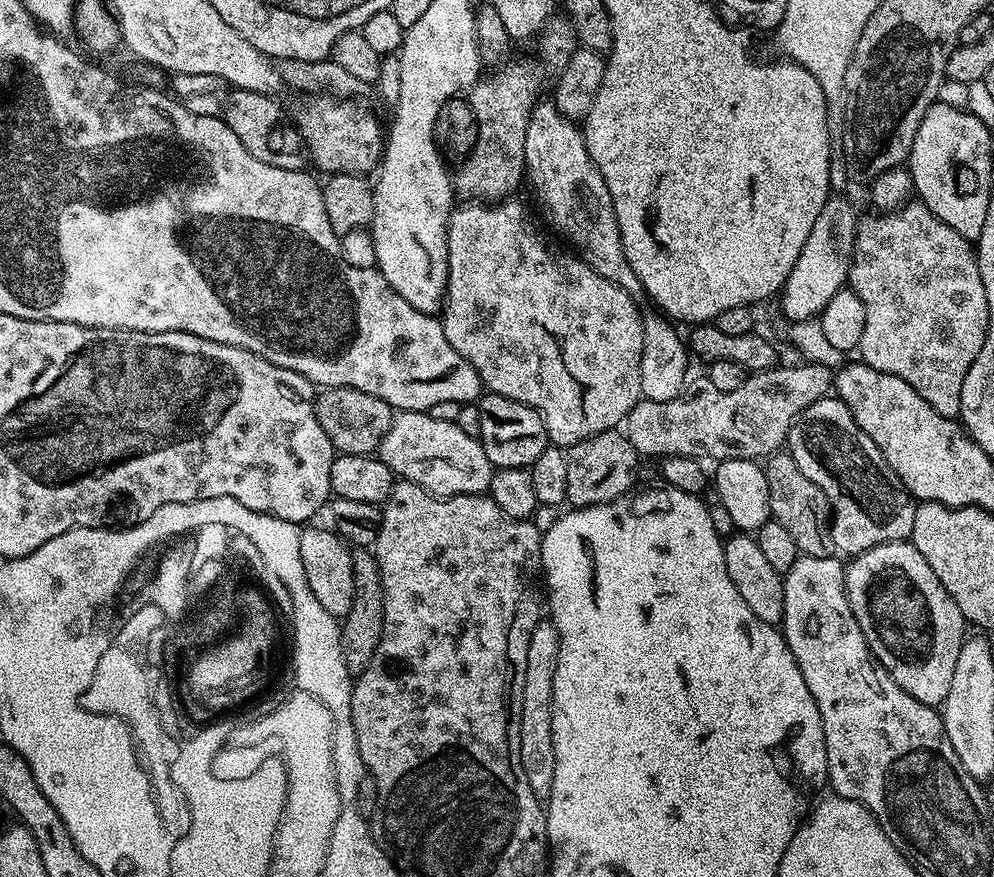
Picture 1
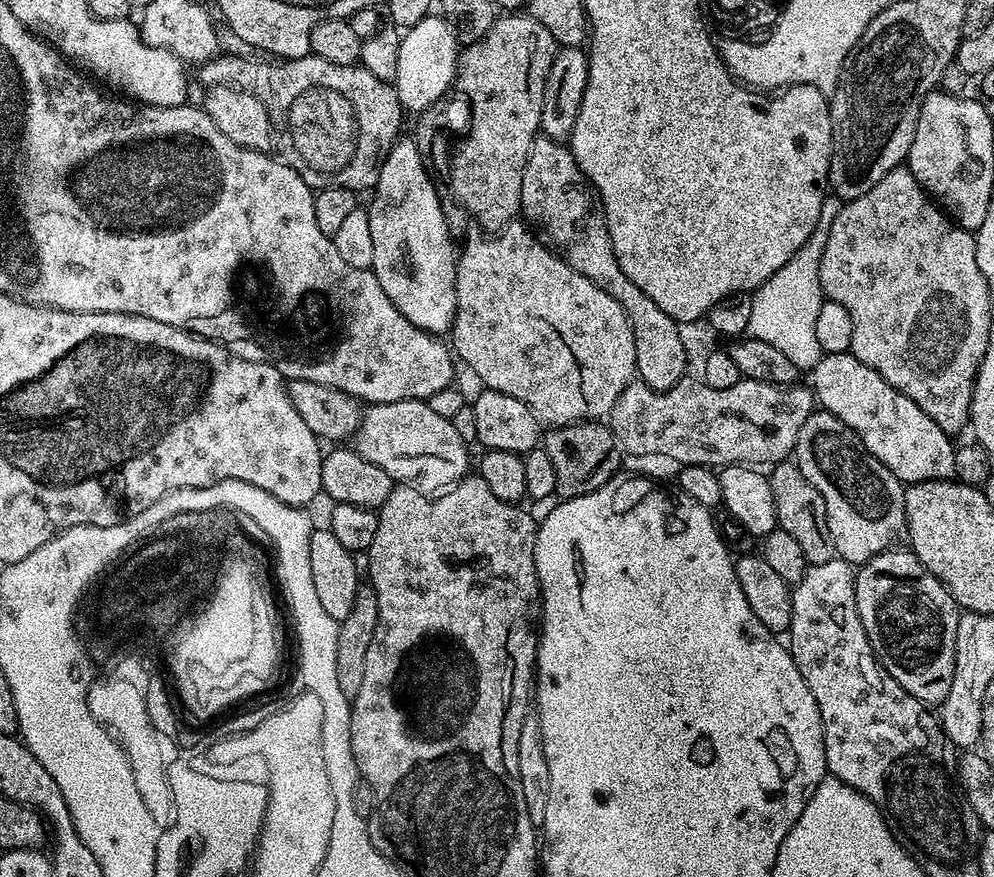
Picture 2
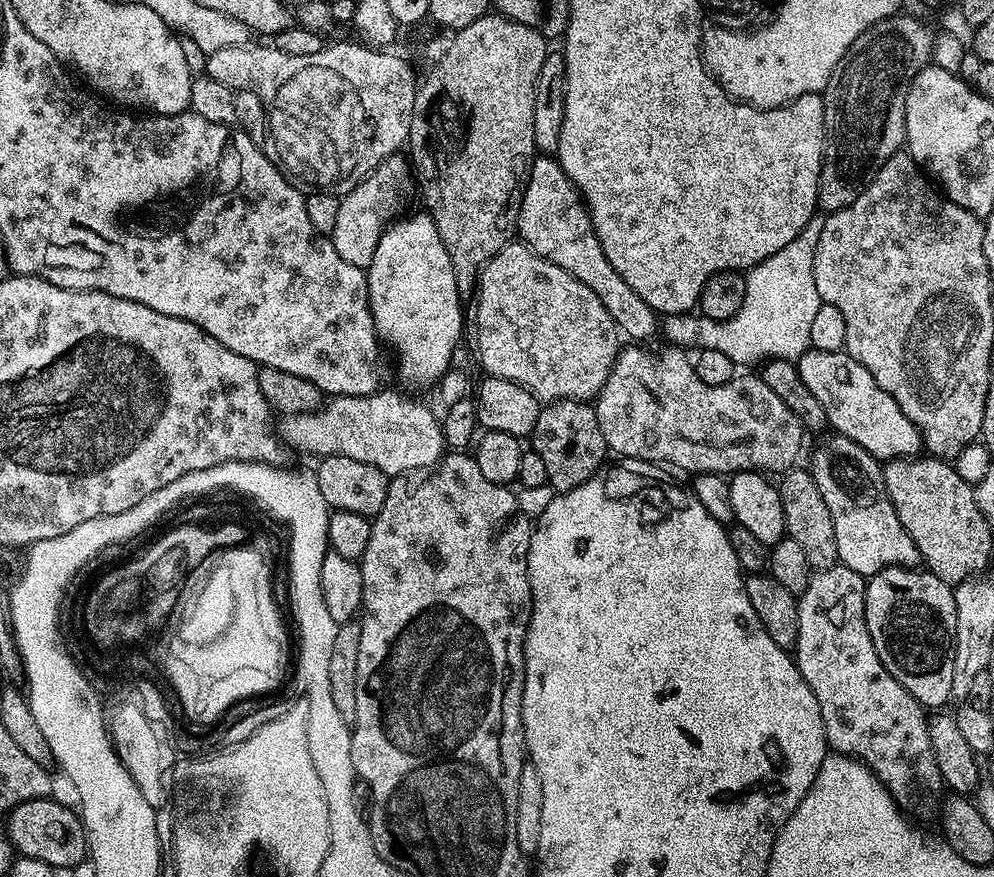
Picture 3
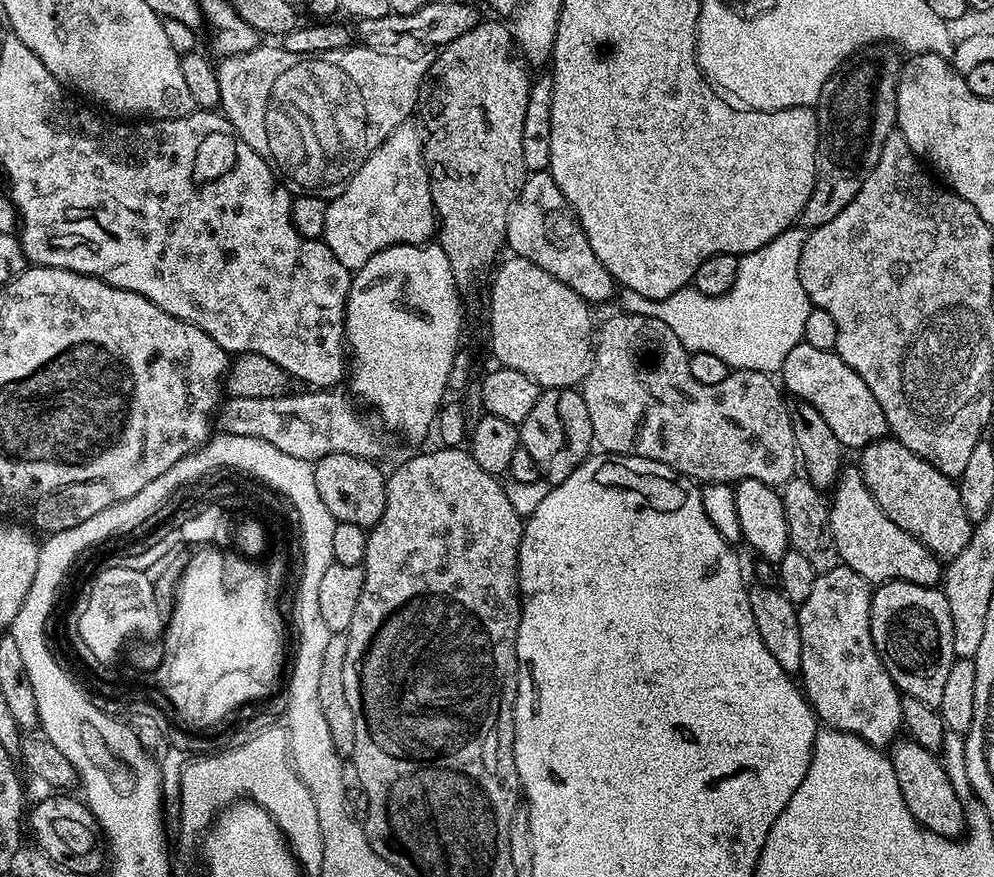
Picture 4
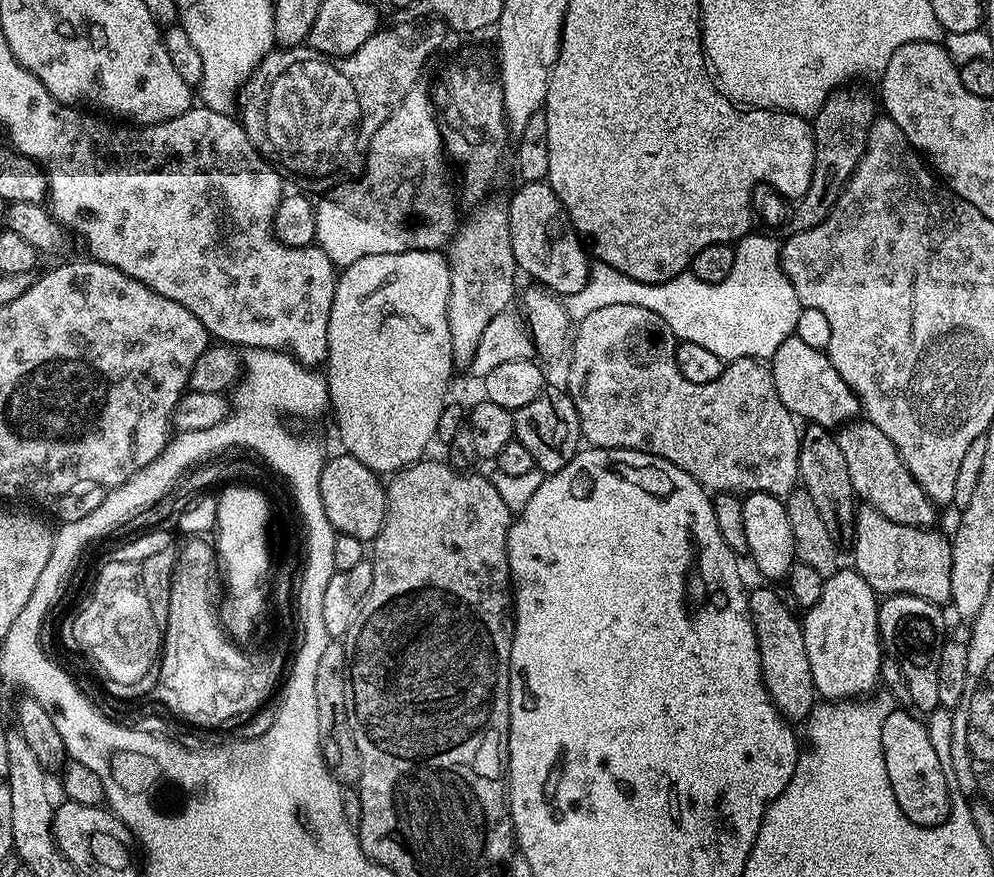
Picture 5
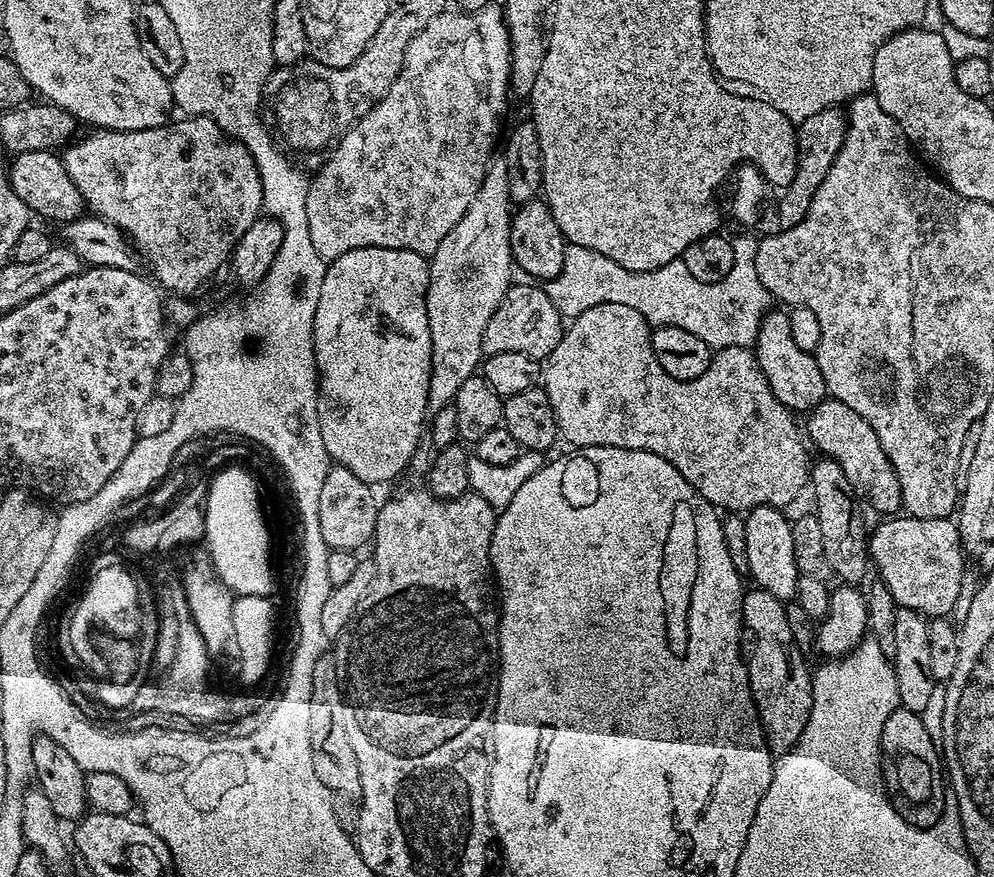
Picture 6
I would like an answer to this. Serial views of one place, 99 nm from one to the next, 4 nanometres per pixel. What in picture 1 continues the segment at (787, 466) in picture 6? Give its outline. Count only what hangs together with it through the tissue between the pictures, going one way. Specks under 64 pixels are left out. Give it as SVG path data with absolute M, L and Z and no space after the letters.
M799 362L793 368L777 366L768 368L765 372L751 373L739 386L738 390L722 393L717 387L712 386L706 378L693 379L685 387L684 392L670 402L650 402L641 399L628 411L626 421L626 435L634 450L641 456L713 456L713 461L722 460L755 460L767 458L773 452L779 452L785 447L788 431L793 422L807 410L814 402L823 396L829 395L834 388L833 369L821 364Z

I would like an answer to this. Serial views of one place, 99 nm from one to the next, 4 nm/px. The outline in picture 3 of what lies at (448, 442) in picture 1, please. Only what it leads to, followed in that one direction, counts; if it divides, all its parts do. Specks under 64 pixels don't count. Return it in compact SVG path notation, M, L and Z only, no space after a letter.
M381 390L368 396L334 396L317 412L285 416L279 422L278 435L289 449L309 452L315 458L354 458L378 466L390 478L423 473L439 464L446 452L437 413L435 416L426 405L400 392Z

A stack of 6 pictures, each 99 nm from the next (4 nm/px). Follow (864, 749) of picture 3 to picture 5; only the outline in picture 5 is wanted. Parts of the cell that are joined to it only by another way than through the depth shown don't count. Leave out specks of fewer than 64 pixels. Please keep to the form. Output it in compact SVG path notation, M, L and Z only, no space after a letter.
M841 567L840 571L825 579L818 602L814 602L814 606L810 606L802 616L806 658L810 662L810 674L817 697L828 702L852 702L867 697L873 691L871 688L877 687L882 659L879 613L877 592L868 585L866 578L862 578L862 574L856 572L855 567Z

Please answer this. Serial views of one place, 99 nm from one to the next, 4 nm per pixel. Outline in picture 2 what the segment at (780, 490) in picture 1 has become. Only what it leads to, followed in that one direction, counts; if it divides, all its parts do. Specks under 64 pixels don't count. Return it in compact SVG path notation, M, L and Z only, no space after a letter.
M791 459L771 465L767 477L774 493L776 523L802 545L802 554L806 554L809 565L837 559L836 547L830 538L830 522L826 522L826 502L822 494L818 494L818 486L814 486Z

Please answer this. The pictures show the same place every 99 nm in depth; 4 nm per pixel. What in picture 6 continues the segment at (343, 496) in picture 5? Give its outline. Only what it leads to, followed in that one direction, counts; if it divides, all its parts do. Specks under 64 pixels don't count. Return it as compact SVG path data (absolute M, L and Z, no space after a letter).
M339 466L329 467L326 482L318 494L318 526L322 526L322 542L330 550L356 552L376 534L380 504L373 485L362 482L358 474Z

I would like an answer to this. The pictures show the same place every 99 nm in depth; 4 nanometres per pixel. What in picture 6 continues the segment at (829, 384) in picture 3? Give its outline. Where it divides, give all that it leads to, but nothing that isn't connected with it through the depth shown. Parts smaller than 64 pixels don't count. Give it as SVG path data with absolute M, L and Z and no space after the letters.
M769 310L764 313L764 320L760 323L760 329L756 335L756 343L754 345L754 355L758 366L762 370L762 374L766 374L766 382L770 382L770 390L774 394L774 398L778 398L778 402L782 402L785 408L793 414L807 414L816 408L828 396L828 387L822 378L822 370L818 370L818 362L815 355L806 350L802 350L794 342L794 338L790 335L790 322L788 321L788 312L775 312Z

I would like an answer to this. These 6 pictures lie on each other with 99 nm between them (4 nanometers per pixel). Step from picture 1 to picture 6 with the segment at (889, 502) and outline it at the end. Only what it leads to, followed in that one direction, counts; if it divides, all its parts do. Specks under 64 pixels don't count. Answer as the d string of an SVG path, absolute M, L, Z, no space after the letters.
M907 514L881 520L884 521L876 529L871 529L868 554L896 605L914 610L925 618L951 617L964 588L966 559L957 521L947 516L914 518Z

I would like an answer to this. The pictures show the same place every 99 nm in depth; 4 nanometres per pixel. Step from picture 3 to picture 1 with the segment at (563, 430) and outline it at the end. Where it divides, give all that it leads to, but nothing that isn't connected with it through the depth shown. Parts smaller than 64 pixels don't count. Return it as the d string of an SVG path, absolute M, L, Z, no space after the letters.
M613 430L599 432L597 436L586 438L582 442L573 444L566 451L566 494L567 503L572 508L589 508L595 504L608 504L611 500L617 500L620 496L627 496L633 491L632 483L636 480L636 460L638 453L628 441L623 431Z

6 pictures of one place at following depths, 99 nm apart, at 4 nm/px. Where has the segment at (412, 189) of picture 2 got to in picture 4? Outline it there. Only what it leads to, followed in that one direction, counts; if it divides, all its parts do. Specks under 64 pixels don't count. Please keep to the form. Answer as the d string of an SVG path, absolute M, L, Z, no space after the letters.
M436 242L390 246L374 254L366 266L355 269L344 307L350 380L352 376L351 395L357 401L365 400L380 415L379 423L385 429L388 427L408 440L420 440L427 432L433 431L436 414L446 400L444 391L450 388L448 376L452 373L454 358L462 348L460 303L462 297L450 270L450 258L446 258Z

